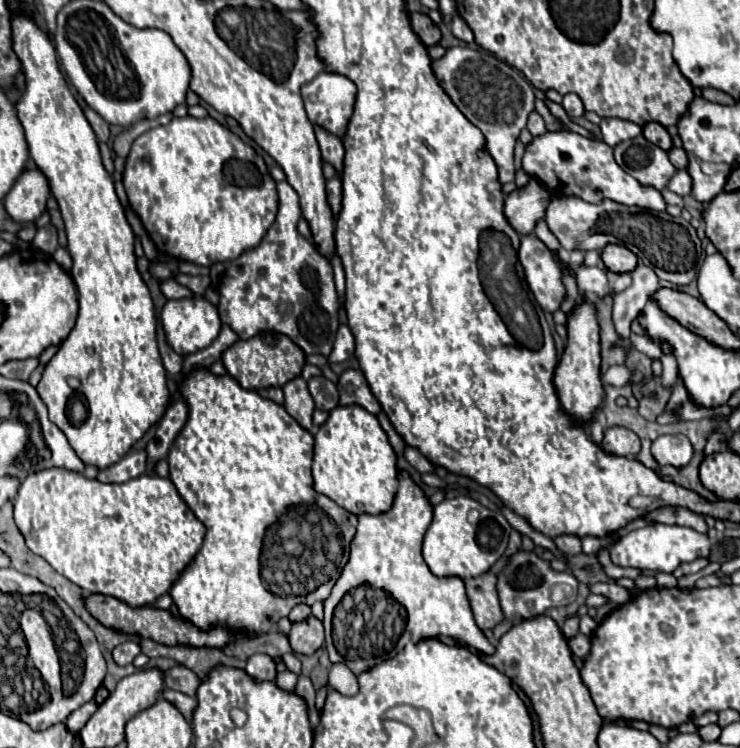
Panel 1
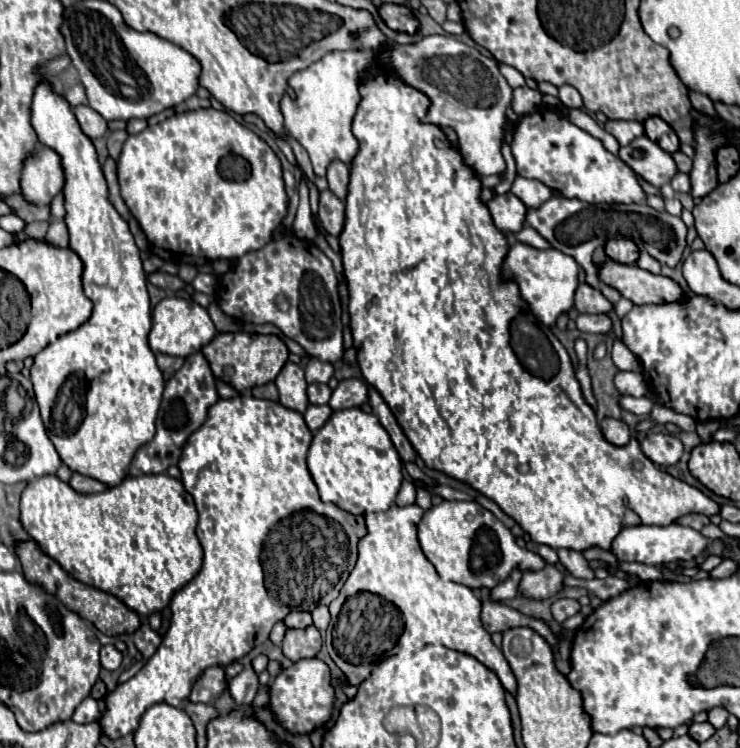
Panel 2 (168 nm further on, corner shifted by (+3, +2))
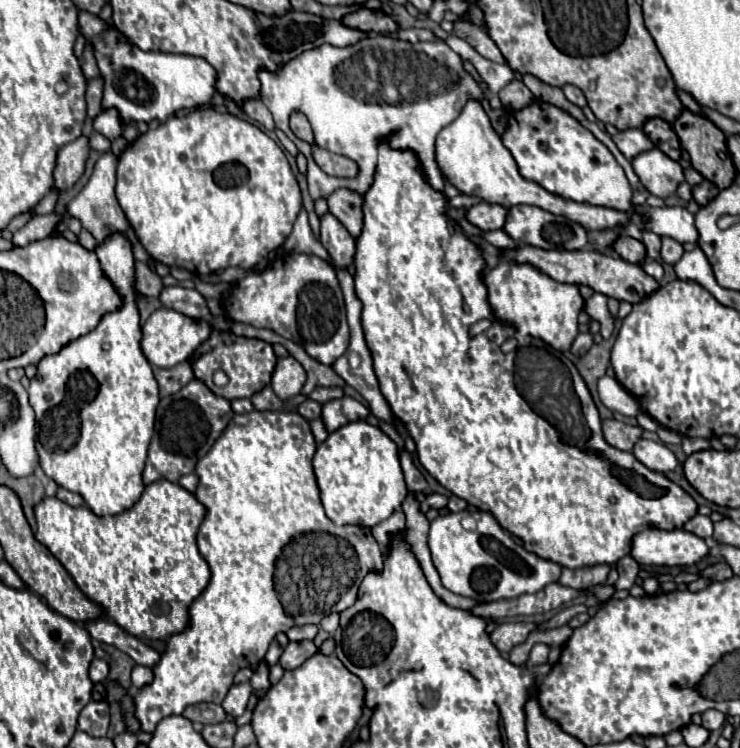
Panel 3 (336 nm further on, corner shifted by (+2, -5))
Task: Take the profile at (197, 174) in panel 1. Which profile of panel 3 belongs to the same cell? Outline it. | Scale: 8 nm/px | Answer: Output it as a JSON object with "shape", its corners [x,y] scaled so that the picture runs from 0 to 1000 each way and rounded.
{"shape":[[[274,144],[274,147],[261,147],[261,150],[250,150],[245,155],[231,155],[226,158],[218,168],[199,174],[196,179],[191,179],[182,190],[177,190],[169,203],[161,209],[161,222],[158,222],[158,267],[174,294],[174,299],[180,302],[188,324],[196,329],[196,334],[201,337],[201,342],[223,356],[242,356],[250,358],[261,366],[277,369],[277,366],[288,366],[291,361],[304,361],[309,356],[326,356],[326,358],[339,358],[345,356],[350,348],[355,348],[366,334],[377,332],[385,318],[391,316],[396,297],[407,281],[407,257],[404,257],[404,246],[393,230],[393,222],[388,217],[388,209],[382,206],[382,201],[358,179],[353,176],[347,168],[342,168],[339,163],[323,160],[315,152],[296,152],[285,144]]]}

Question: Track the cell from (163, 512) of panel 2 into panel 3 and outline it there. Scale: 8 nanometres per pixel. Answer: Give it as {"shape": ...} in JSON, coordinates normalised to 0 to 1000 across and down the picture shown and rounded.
{"shape":[[[226,642],[207,644],[196,650],[191,666],[180,671],[177,682],[166,682],[155,690],[128,690],[120,679],[91,676],[74,663],[61,663],[45,684],[50,695],[47,719],[85,754],[107,789],[128,802],[169,845],[185,853],[228,853],[253,837],[255,807],[274,791],[285,770],[264,722],[277,690],[277,676],[255,655]]]}

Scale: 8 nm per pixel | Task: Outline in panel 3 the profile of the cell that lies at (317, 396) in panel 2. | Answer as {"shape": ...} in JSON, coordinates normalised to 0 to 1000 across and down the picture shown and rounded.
{"shape":[[[415,532],[412,537],[404,540],[401,551],[404,551],[412,561],[426,561],[426,559],[434,556],[434,540],[426,537],[426,535],[420,535],[420,532]]]}

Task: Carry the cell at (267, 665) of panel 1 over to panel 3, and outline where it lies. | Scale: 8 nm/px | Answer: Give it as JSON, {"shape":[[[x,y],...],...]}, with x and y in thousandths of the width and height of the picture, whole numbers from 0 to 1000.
{"shape":[[[336,912],[318,914],[318,917],[312,917],[312,922],[307,925],[307,930],[304,930],[304,936],[301,936],[299,944],[304,947],[304,952],[307,952],[312,960],[323,960],[323,957],[331,952],[331,947],[334,947],[334,939],[336,939],[339,925],[342,925],[342,920],[339,920]]]}

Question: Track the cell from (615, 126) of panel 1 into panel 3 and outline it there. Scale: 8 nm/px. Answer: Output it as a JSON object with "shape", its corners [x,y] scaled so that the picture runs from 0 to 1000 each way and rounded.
{"shape":[[[842,174],[828,182],[828,190],[842,203],[847,214],[855,214],[861,206],[880,201],[882,190],[869,179],[869,174]]]}

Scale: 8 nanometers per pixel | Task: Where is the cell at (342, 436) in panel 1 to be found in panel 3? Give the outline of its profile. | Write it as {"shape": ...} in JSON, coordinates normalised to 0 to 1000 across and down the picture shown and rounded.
{"shape":[[[480,561],[447,578],[423,610],[423,628],[434,655],[434,674],[445,695],[455,703],[482,701],[504,706],[542,679],[550,666],[536,594],[512,572],[493,561]]]}

